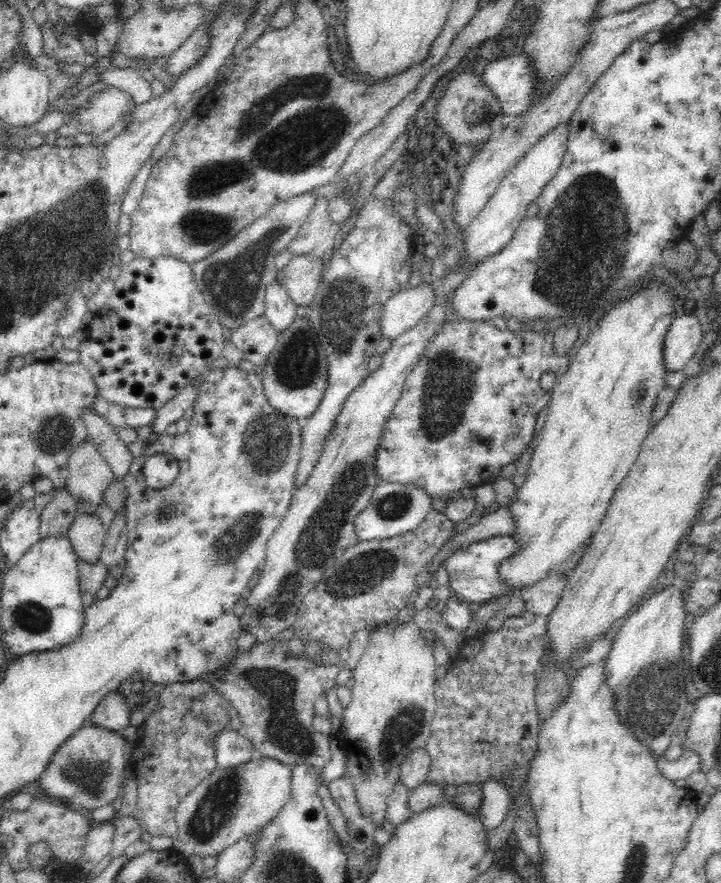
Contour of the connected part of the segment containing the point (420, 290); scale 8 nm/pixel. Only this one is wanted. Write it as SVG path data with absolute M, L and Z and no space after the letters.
M425 282L416 288L396 292L384 303L379 316L383 338L393 341L412 328L433 307L434 299L434 290Z

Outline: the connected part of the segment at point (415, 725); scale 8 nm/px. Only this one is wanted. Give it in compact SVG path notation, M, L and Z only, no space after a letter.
M412 622L409 624L402 624L396 628L388 627L385 625L379 626L372 631L370 635L370 641L368 646L362 653L362 656L359 658L357 665L355 666L355 671L353 676L355 678L355 683L351 688L351 699L350 702L342 707L341 714L341 726L334 733L334 738L338 741L340 748L345 752L344 753L344 762L346 768L344 768L344 774L342 778L349 781L352 785L354 791L354 798L356 806L359 806L361 816L367 818L374 826L382 826L386 822L387 810L388 810L388 796L394 792L396 784L399 782L399 777L401 774L400 766L408 758L408 756L418 748L424 749L428 738L431 735L431 722L436 712L436 697L435 697L435 684L437 681L434 679L434 669L437 667L434 657L432 656L432 651L428 642L425 642L420 638L420 631L415 624Z

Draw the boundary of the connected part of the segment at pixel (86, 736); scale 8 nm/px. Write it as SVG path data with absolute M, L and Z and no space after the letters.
M87 721L74 736L70 736L58 748L58 752L50 760L50 765L38 778L42 793L77 811L79 808L93 811L100 806L112 804L120 796L120 788L124 787L132 752L132 740L128 743L118 732L92 726L91 722Z

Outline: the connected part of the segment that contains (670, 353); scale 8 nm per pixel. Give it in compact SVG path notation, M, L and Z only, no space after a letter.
M687 312L671 320L663 338L663 361L668 372L682 372L696 356L702 342L702 331L696 315Z

